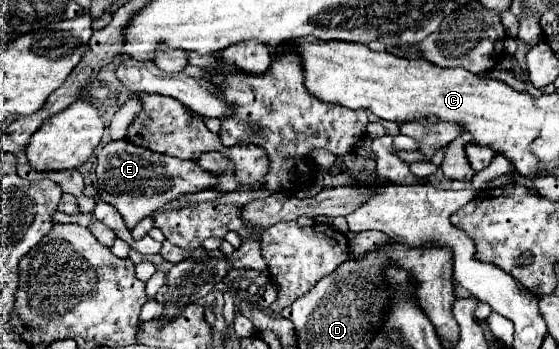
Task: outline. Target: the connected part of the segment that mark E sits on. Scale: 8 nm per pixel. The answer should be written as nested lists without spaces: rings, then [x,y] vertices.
[[[127,138],[109,142],[103,146],[103,150],[97,154],[95,174],[97,174],[97,182],[95,182],[97,192],[105,202],[113,204],[119,210],[129,230],[141,218],[159,210],[169,200],[187,192],[201,192],[215,186],[213,174],[205,172],[195,162],[157,154],[153,150],[147,150],[129,142]]]

